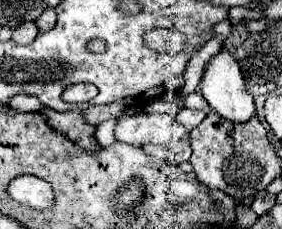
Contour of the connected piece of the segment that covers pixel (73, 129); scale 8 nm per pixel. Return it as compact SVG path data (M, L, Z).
M47 107L41 109L41 113L45 115L47 123L57 129L59 133L65 133L71 141L75 141L81 149L85 151L95 151L97 149L97 141L95 141L95 127L87 125L81 117L81 111L51 111Z

